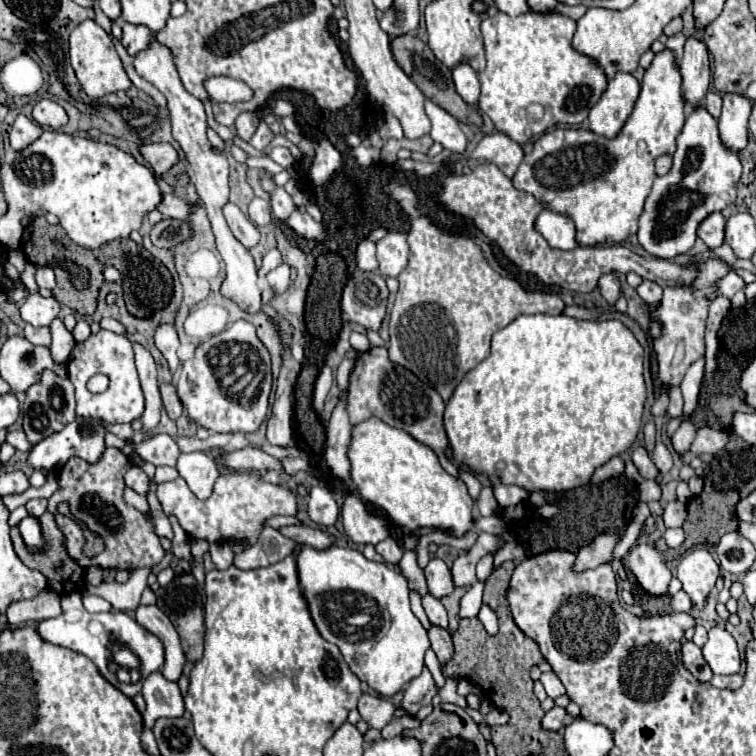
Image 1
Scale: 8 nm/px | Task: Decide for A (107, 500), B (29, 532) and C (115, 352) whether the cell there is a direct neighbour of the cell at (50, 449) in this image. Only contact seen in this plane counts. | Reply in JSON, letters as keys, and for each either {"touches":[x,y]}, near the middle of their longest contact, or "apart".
{"A":{"touches":[83,459]},"B":"apart","C":{"touches":[91,416]}}

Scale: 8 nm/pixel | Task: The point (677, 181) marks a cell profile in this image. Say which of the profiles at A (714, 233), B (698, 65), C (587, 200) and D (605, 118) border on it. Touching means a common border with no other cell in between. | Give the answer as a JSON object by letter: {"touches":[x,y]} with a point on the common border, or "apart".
{"A":{"touches":[703,219]},"B":{"touches":[695,105]},"C":{"touches":[644,205]},"D":"apart"}

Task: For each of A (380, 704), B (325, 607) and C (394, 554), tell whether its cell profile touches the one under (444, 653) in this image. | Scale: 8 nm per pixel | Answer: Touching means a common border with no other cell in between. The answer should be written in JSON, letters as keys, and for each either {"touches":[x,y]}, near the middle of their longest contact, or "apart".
{"A":"apart","B":{"touches":[429,639]},"C":"apart"}

